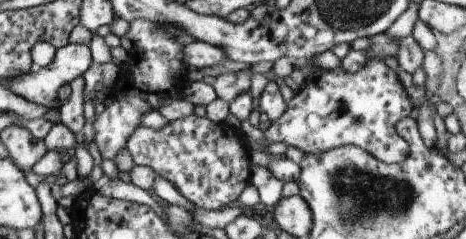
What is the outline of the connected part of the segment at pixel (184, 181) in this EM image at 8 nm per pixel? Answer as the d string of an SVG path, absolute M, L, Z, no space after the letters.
M194 112L189 116L185 116L174 121L168 122L162 129L153 129L148 127L138 127L134 132L129 136L127 140L128 152L132 155L134 164L142 165L152 168L154 172L157 172L158 175L162 178L166 178L168 182L174 184L174 188L183 194L193 205L198 206L198 208L206 208L206 210L222 210L230 205L238 203L238 198L246 186L251 184L250 177L250 167L253 165L250 162L250 149L249 145L246 143L241 131L237 130L234 127L231 127L227 124L212 122L208 116L198 116Z

